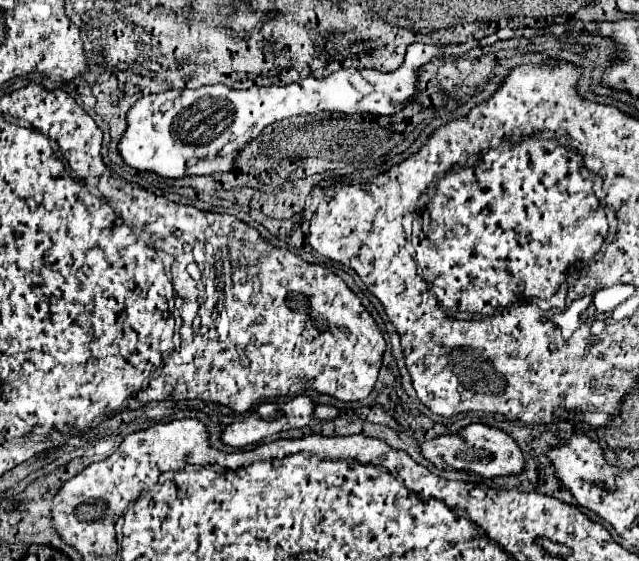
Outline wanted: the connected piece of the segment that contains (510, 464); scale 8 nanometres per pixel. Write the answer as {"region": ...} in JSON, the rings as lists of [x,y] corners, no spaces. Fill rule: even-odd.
{"region":[[[472,423],[462,427],[458,435],[440,435],[430,441],[418,443],[424,459],[434,463],[438,469],[460,469],[470,471],[480,477],[500,477],[510,473],[520,473],[524,465],[524,457],[516,441],[496,427],[488,427],[482,423]]]}

